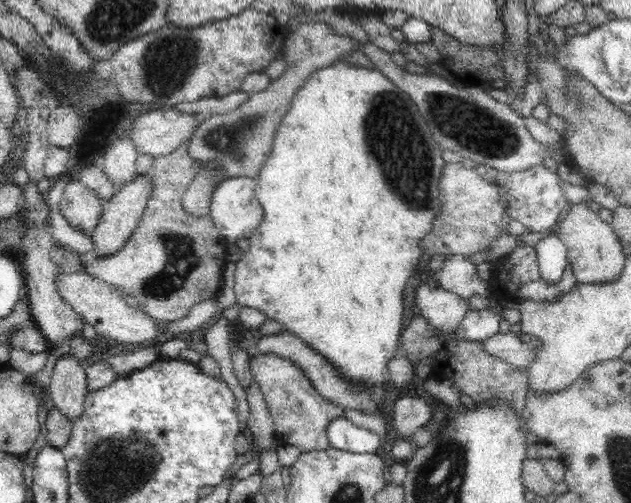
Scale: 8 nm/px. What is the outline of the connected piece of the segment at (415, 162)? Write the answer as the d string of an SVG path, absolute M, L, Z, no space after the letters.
M341 58L328 67L317 69L295 93L289 112L276 130L270 157L257 178L256 197L263 207L263 218L249 238L249 251L244 253L242 260L236 261L233 290L237 304L255 308L265 315L265 320L278 322L283 330L293 333L317 355L327 359L347 383L363 387L371 395L384 388L385 375L389 374L387 364L395 358L403 332L403 291L408 289L413 269L422 256L422 238L433 230L435 219L442 209L439 181L446 163L442 152L443 148L432 136L411 97L385 78L381 71L353 67L343 63Z

